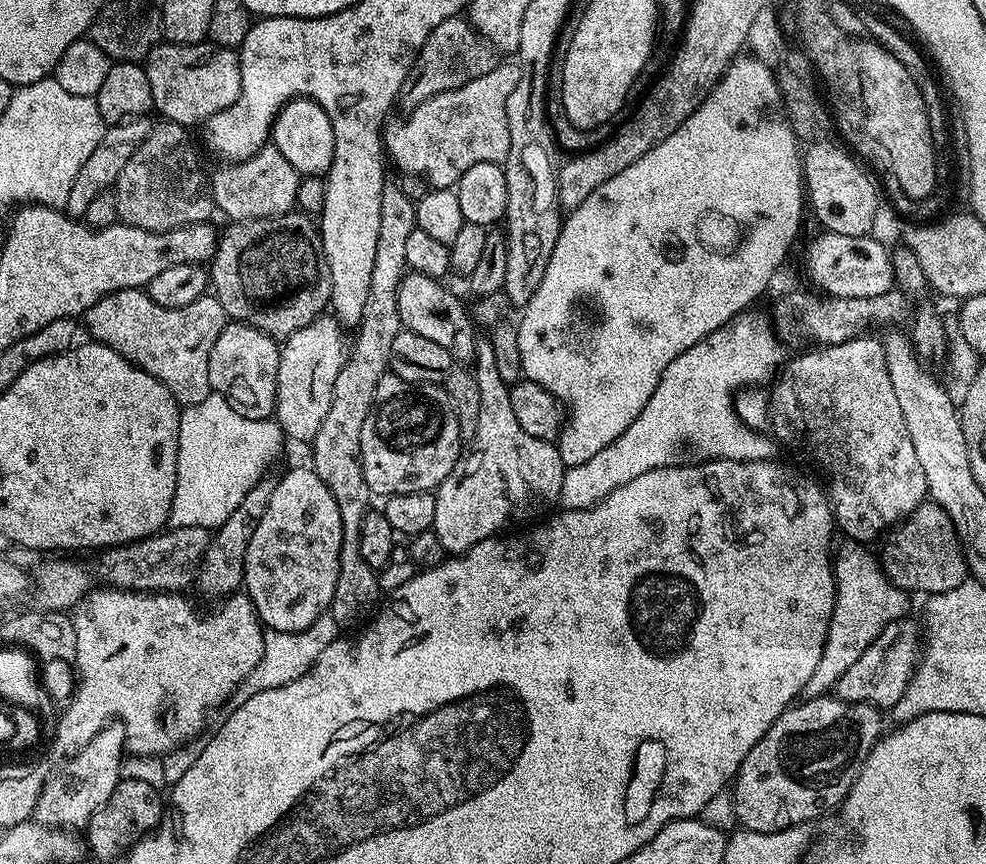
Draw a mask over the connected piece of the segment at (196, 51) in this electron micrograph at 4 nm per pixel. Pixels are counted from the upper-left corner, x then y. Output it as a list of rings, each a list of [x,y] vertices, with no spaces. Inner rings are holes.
[[[157,42],[143,61],[146,78],[150,78],[153,109],[161,112],[165,121],[185,126],[203,125],[204,121],[226,106],[233,104],[242,90],[240,58],[235,48],[219,48],[211,42],[198,44],[169,44]]]

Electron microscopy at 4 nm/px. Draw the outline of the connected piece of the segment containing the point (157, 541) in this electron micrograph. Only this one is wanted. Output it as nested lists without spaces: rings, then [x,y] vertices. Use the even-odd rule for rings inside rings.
[[[182,526],[181,528],[168,528],[148,536],[145,540],[135,540],[129,544],[117,544],[114,548],[101,551],[100,561],[96,564],[96,572],[101,576],[103,583],[108,586],[125,588],[127,592],[179,592],[191,585],[196,578],[202,558],[208,549],[210,539],[209,529],[202,526]]]

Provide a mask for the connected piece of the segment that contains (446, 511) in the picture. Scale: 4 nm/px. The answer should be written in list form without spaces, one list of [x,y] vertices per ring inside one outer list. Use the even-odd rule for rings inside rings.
[[[484,338],[477,339],[474,371],[478,382],[478,402],[480,403],[478,430],[474,430],[474,438],[467,445],[466,451],[434,492],[436,505],[431,530],[436,532],[445,553],[448,554],[469,552],[478,542],[493,539],[497,534],[503,533],[505,531],[503,528],[511,520],[533,519],[532,521],[535,521],[551,513],[554,506],[560,503],[562,478],[566,467],[560,457],[560,449],[553,441],[534,438],[526,434],[522,426],[518,426],[518,418],[514,414],[514,409],[510,407],[509,381],[504,380],[502,374],[498,374],[496,369],[493,341],[490,342]]]

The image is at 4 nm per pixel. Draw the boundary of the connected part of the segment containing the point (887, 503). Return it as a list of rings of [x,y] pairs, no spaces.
[[[860,334],[854,340],[847,340],[841,344],[830,344],[827,346],[816,346],[812,352],[804,352],[801,356],[796,356],[787,361],[779,369],[778,375],[771,381],[770,387],[753,386],[750,388],[741,388],[734,396],[734,407],[741,421],[751,428],[764,430],[770,433],[777,445],[793,448],[796,452],[801,452],[804,456],[809,456],[822,471],[828,475],[828,484],[826,483],[826,495],[828,502],[832,506],[834,524],[837,529],[840,528],[845,533],[847,539],[859,540],[861,542],[872,542],[875,536],[883,537],[885,533],[896,527],[901,520],[904,520],[912,514],[914,509],[924,503],[928,496],[928,487],[926,486],[926,474],[922,474],[922,465],[918,462],[918,453],[914,451],[914,442],[910,442],[910,430],[906,430],[906,418],[902,418],[902,409],[898,407],[898,398],[894,394],[894,386],[890,386],[890,374],[886,362],[883,343],[878,339],[871,340],[870,335]]]

